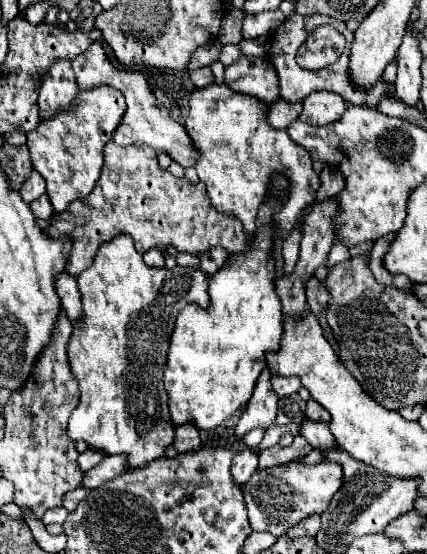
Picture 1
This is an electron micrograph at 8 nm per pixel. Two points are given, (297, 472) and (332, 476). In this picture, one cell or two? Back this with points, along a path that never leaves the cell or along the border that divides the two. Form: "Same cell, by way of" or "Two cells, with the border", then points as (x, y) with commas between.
Same cell, by way of (328, 485)

